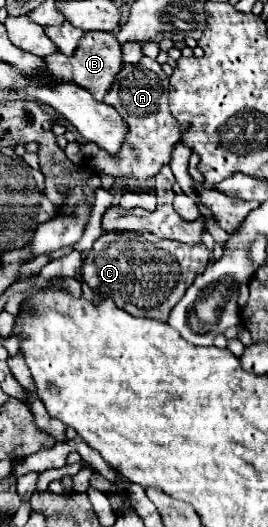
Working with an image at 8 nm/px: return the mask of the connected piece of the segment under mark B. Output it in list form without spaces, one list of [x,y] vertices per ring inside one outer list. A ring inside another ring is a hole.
[[[85,32],[85,36],[81,38],[81,44],[73,56],[65,56],[65,54],[57,52],[57,56],[49,56],[49,60],[45,60],[45,62],[49,64],[49,72],[53,72],[53,76],[57,76],[59,80],[73,80],[73,82],[85,86],[97,100],[103,100],[103,96],[109,92],[111,84],[115,82],[115,78],[123,66],[121,46],[117,44],[115,36],[107,34],[107,32]]]

